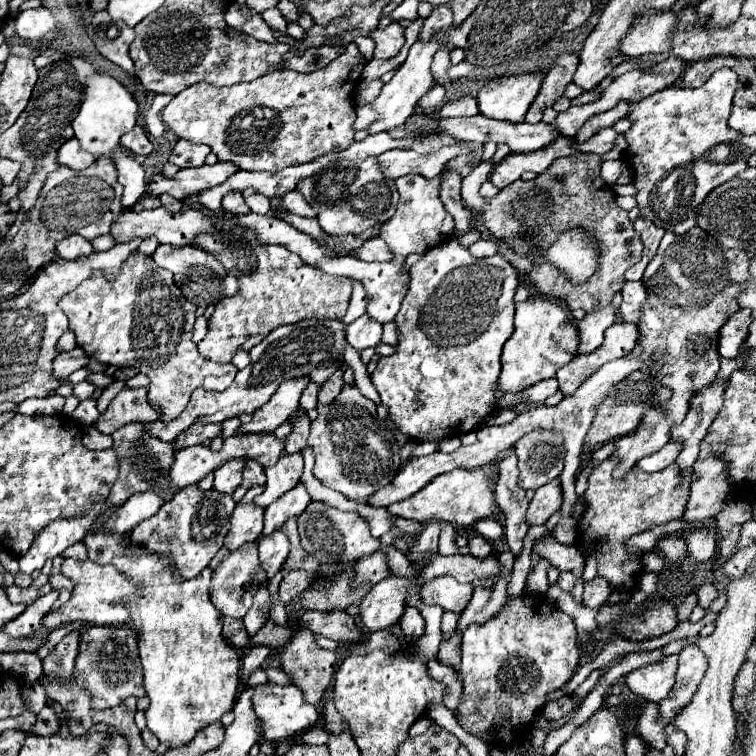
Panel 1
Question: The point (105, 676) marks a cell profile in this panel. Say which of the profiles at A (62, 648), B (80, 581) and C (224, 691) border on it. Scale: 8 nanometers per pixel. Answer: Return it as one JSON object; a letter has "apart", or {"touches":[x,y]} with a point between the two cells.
{"A":{"touches":[77,655]},"B":{"touches":[108,625]},"C":{"touches":[137,650]}}

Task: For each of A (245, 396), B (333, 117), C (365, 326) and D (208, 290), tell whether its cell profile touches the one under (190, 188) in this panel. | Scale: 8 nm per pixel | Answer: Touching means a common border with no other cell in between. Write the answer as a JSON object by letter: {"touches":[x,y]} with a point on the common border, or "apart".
{"A":"apart","B":{"touches":[230,162]},"C":"apart","D":"apart"}

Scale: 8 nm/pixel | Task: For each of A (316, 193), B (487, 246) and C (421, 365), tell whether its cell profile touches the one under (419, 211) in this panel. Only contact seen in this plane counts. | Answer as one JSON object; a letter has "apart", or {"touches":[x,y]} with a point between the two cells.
{"A":{"touches":[395,206]},"B":"apart","C":{"touches":[433,247]}}

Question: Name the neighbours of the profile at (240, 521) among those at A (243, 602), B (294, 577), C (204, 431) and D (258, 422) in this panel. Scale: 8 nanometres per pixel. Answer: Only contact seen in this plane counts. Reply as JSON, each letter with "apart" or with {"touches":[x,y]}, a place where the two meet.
{"A":{"touches":[242,546]},"B":"apart","C":"apart","D":"apart"}

